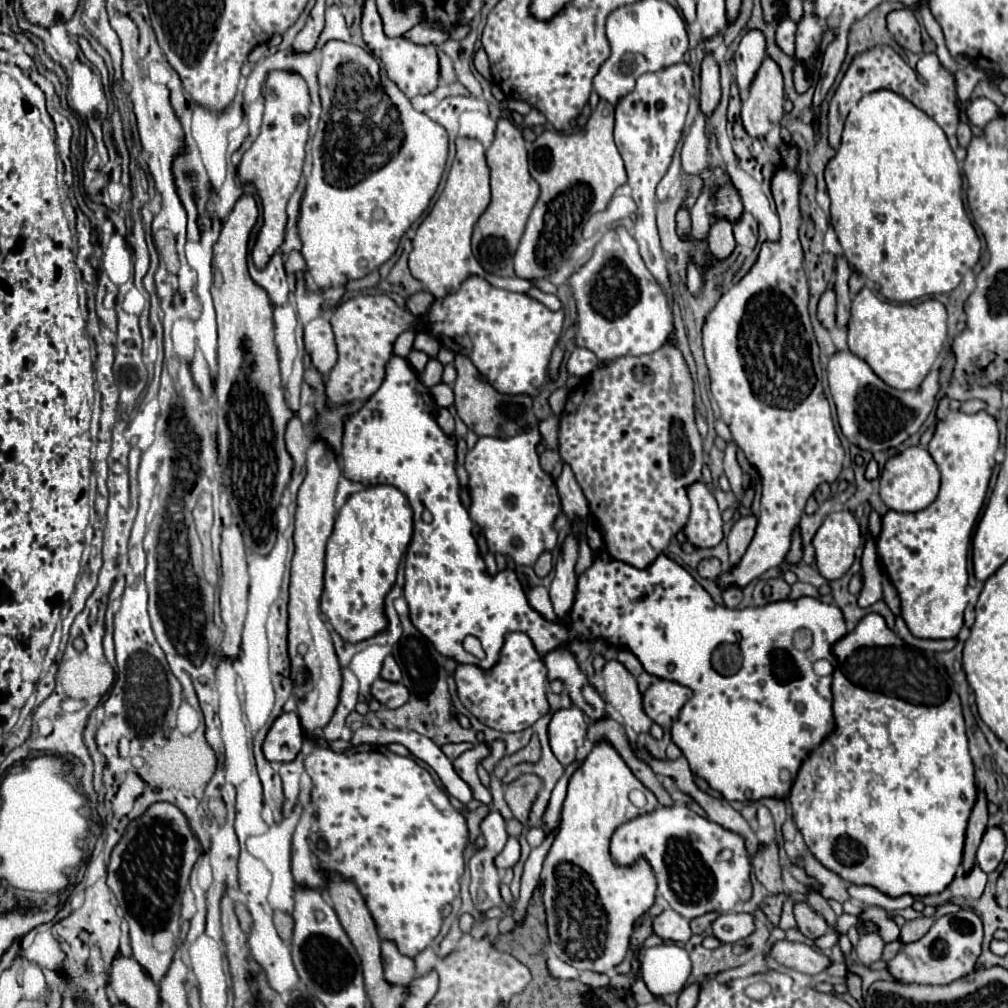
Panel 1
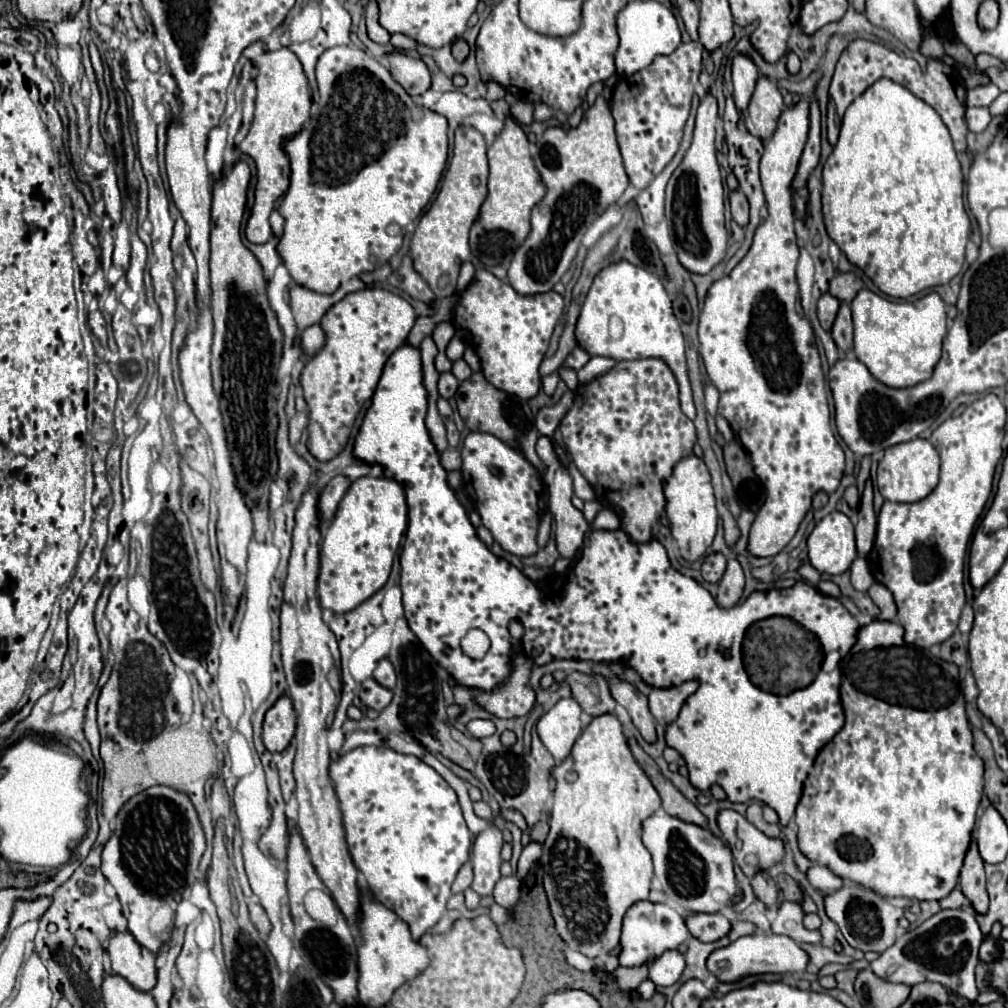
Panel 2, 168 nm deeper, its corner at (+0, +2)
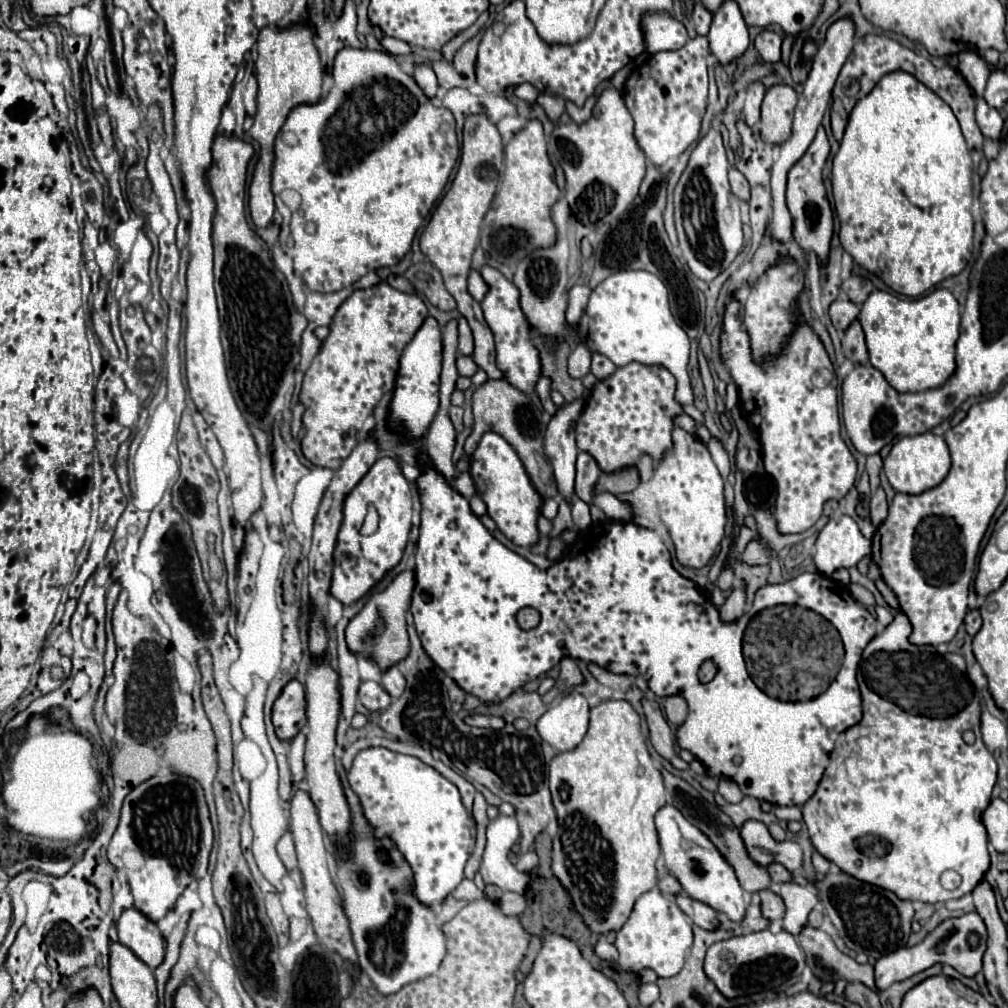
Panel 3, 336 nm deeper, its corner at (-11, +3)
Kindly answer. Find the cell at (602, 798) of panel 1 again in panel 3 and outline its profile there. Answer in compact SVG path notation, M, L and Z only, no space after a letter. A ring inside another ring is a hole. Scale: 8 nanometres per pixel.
M603 700L599 706L591 708L591 720L589 720L589 730L585 734L585 738L581 740L579 746L575 746L573 750L567 752L559 752L549 766L549 788L551 788L551 800L557 812L557 820L559 820L559 834L561 834L561 854L553 856L553 872L559 878L559 882L567 888L567 892L573 898L575 910L583 916L583 920L587 920L587 926L591 928L591 932L595 934L607 934L609 930L619 930L631 910L635 900L649 892L651 888L657 886L657 870L655 870L655 862L661 854L659 850L659 838L657 838L657 830L653 824L653 816L655 812L665 804L665 788L663 788L663 778L661 778L660 769L663 768L661 763L655 763L651 760L647 746L645 746L645 738L641 734L641 726L639 726L639 714L633 710L633 706L627 700Z

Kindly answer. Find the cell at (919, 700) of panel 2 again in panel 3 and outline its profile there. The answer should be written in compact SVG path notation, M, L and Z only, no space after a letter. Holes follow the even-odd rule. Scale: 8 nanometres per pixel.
M899 610L895 620L883 630L883 634L875 636L867 648L863 650L863 662L859 664L859 688L861 688L861 696L863 696L863 718L859 724L851 726L849 730L845 730L837 744L835 750L831 752L831 762L825 768L825 774L819 782L817 792L805 802L803 808L803 820L809 828L811 834L811 842L817 848L817 852L827 858L829 862L837 864L843 872L855 876L857 880L875 884L879 888L887 888L891 892L895 892L899 898L903 900L921 900L921 902L929 902L929 904L937 904L937 902L947 902L951 898L961 898L969 892L973 892L973 888L983 880L985 872L990 867L990 855L988 852L988 836L981 822L981 814L987 808L987 804L991 802L991 790L995 786L997 780L997 762L993 754L985 748L983 740L981 740L980 722L981 722L981 704L979 698L975 696L975 688L967 678L965 672L965 660L959 654L945 654L941 656L937 650L927 648L927 646L913 646L909 644L909 620L907 616ZM881 682L901 682L901 696L891 696L891 692L895 694L895 690L889 686L885 688L885 684ZM971 730L977 736L975 744L965 744L963 740L963 732ZM945 870L955 870L961 876L961 884L957 890L945 890L939 882L941 874Z

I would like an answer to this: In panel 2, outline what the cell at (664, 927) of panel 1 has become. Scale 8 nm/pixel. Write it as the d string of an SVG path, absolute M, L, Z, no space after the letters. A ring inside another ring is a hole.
M638 901L628 909L624 915L624 927L622 927L622 953L618 955L622 967L638 967L644 961L652 961L664 949L676 949L680 943L686 943L690 939L690 931L686 927L686 919L672 907L664 903L650 903L650 901Z

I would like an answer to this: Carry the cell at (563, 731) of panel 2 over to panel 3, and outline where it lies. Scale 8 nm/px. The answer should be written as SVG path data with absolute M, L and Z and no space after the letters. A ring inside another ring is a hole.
M569 692L559 704L547 708L537 722L539 736L557 752L575 748L583 740L589 724L589 704L579 692Z

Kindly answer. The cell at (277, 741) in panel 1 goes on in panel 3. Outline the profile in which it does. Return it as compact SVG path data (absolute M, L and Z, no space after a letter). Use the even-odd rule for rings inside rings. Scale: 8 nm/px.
M293 678L273 704L275 732L281 740L291 740L305 722L305 688L297 678Z

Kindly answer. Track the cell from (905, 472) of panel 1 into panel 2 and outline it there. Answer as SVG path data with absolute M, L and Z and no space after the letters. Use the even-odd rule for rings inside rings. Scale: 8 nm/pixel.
M912 439L894 447L888 447L884 459L878 465L878 489L886 501L894 503L916 503L928 497L934 487L938 485L938 471L940 471L940 457L934 445L926 439Z

